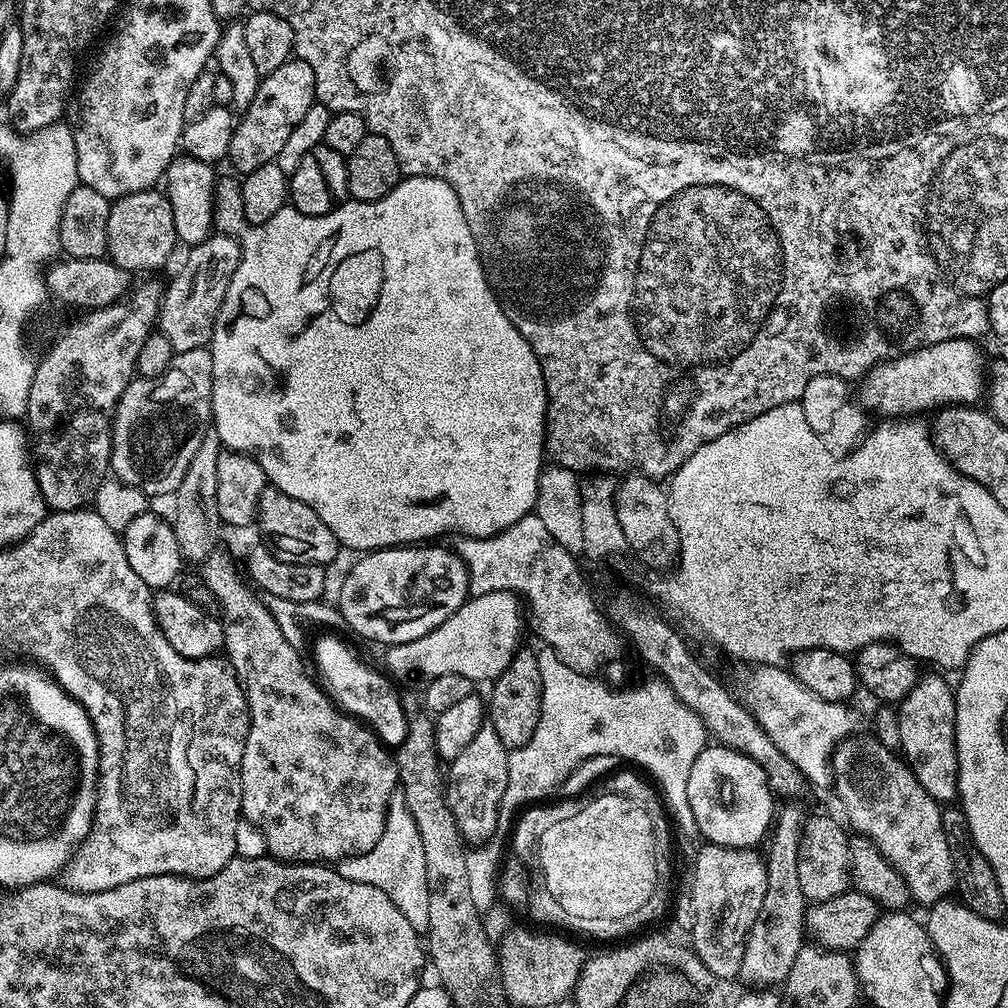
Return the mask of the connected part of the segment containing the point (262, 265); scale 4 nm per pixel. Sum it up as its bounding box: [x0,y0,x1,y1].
[210,176,548,554]

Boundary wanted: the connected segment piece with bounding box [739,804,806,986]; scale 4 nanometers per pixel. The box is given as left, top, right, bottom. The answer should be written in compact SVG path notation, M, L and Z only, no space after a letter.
M788 804L781 812L779 809L775 813L764 861L766 898L762 898L762 910L758 910L758 918L750 930L748 941L744 943L739 975L741 981L754 980L758 986L774 986L772 984L777 981L784 982L794 966L800 948L806 943L806 901L798 882L798 850L805 819L806 812L796 804Z

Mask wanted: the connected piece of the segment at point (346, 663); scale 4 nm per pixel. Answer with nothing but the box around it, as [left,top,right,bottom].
[314,633,407,748]

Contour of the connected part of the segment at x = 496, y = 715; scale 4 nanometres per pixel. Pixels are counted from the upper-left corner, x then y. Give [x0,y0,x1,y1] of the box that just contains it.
[486,650,542,749]

